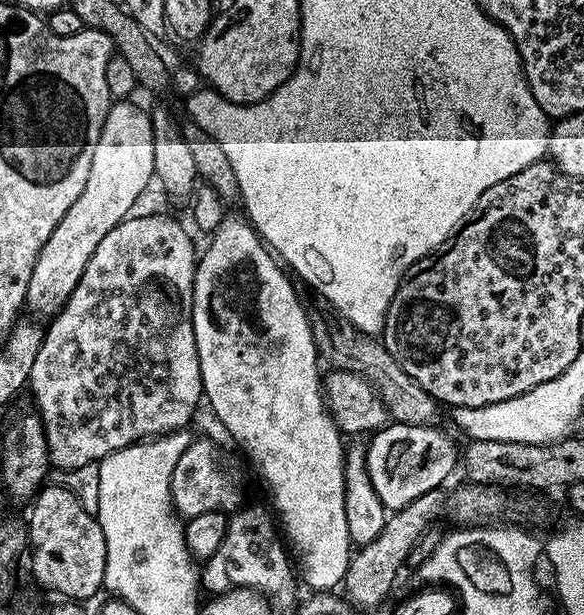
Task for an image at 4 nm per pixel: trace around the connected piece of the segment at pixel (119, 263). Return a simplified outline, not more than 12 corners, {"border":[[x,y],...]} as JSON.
{"border":[[125,218],[27,386],[52,468],[202,404],[198,246]]}

